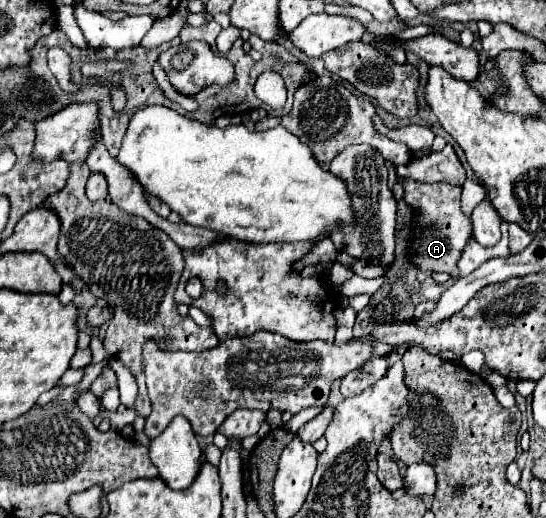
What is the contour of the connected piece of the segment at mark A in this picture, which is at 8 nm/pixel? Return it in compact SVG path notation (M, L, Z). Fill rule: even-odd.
M406 180L404 184L404 200L420 210L420 218L416 220L414 242L410 246L410 256L424 270L432 272L448 272L450 276L458 276L456 262L466 246L466 240L472 236L470 220L460 212L460 194L462 188L452 184L422 184L416 180Z

